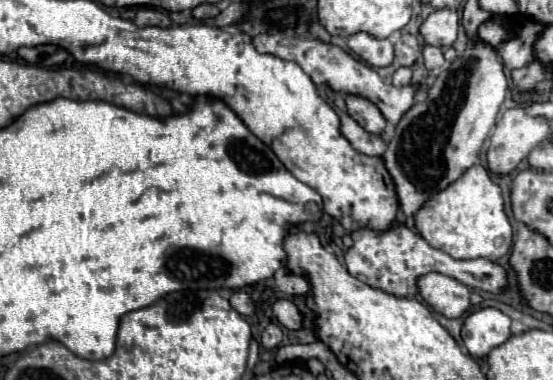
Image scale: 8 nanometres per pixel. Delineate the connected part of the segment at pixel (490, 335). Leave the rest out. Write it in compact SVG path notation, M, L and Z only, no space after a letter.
M479 308L469 314L461 328L461 338L471 356L487 356L495 346L503 344L511 332L511 318L497 308Z

